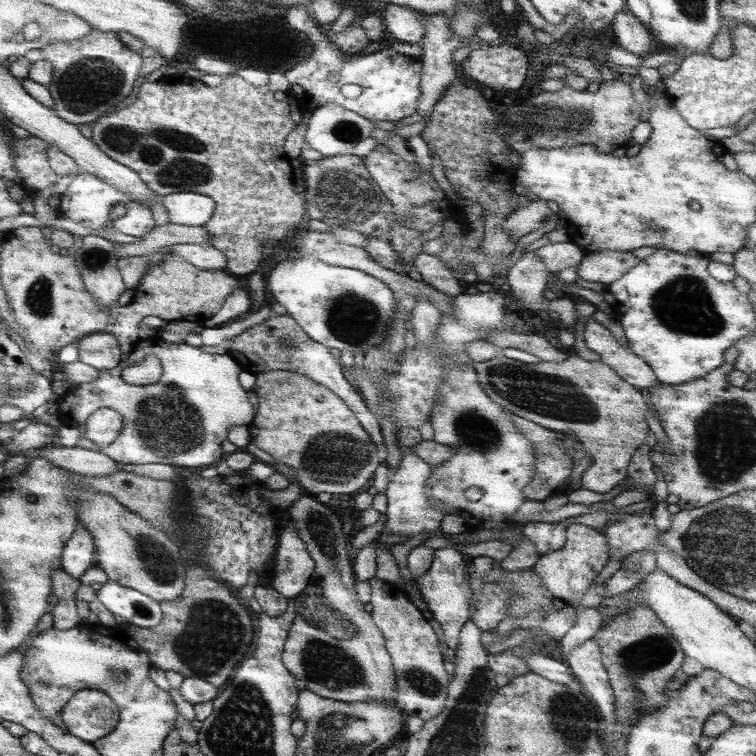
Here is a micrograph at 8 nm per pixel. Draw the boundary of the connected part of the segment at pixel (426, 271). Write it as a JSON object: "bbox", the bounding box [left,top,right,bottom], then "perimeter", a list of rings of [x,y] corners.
{"bbox":[413,253,461,297],"perimeter":[[[422,253],[413,260],[413,266],[422,275],[422,281],[442,294],[452,297],[461,293],[459,280],[440,257]]]}

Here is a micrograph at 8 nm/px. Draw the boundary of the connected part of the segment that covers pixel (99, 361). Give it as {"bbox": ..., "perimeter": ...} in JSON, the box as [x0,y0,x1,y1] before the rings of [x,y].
{"bbox":[76,333,122,372],"perimeter":[[[94,333],[81,338],[76,346],[79,351],[79,362],[98,372],[116,368],[121,362],[122,352],[118,340],[113,334]]]}

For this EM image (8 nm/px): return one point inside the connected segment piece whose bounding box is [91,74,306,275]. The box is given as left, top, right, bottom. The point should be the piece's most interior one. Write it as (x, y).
(226, 142)

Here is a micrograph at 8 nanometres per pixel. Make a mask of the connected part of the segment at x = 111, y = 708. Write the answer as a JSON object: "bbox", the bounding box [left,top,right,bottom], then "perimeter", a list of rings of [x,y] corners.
{"bbox":[61,689,119,743],"perimeter":[[[86,689],[65,702],[61,716],[68,733],[92,743],[114,730],[119,708],[105,692]]]}

